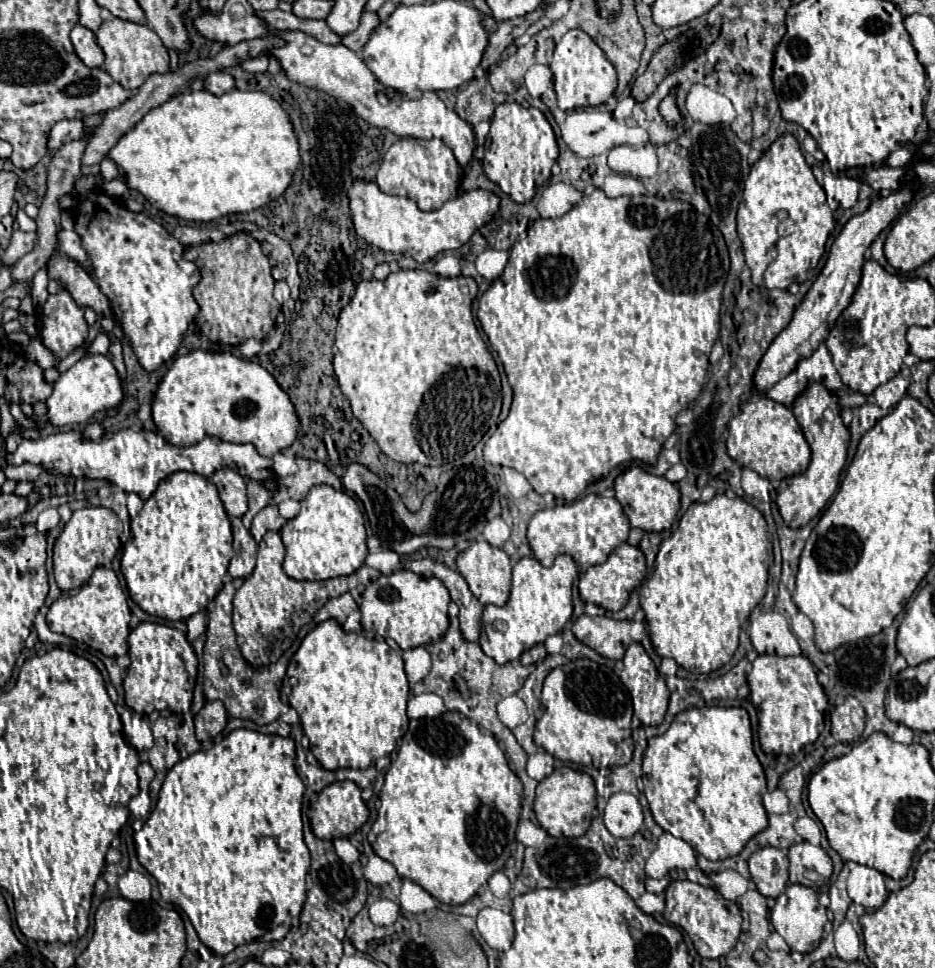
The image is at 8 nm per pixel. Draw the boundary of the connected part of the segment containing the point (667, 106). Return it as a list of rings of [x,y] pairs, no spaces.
[[[673,88],[663,100],[661,100],[661,106],[659,106],[659,114],[665,118],[665,124],[669,128],[673,126],[679,126],[683,122],[683,114],[677,106],[677,88]]]

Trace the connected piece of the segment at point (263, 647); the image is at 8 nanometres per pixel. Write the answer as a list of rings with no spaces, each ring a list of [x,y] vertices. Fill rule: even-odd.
[[[267,532],[259,542],[259,556],[253,574],[245,578],[243,586],[237,590],[233,598],[233,628],[237,632],[237,644],[241,656],[253,668],[275,664],[297,640],[299,630],[305,624],[313,622],[313,614],[317,614],[317,610],[325,606],[329,598],[341,596],[357,588],[359,584],[367,584],[371,579],[377,580],[381,576],[379,570],[363,565],[355,574],[349,576],[331,578],[323,582],[307,582],[307,580],[299,582],[283,572],[281,568],[283,556],[285,548],[281,536],[277,532]]]

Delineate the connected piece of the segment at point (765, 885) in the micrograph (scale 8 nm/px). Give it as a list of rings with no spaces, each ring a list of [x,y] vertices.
[[[773,846],[757,850],[749,858],[751,880],[763,896],[777,898],[787,888],[789,860],[785,852]]]

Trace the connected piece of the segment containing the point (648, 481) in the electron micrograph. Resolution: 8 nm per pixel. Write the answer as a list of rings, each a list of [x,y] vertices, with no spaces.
[[[633,466],[615,478],[613,490],[615,490],[615,498],[623,506],[625,516],[629,518],[631,528],[641,528],[645,532],[661,532],[671,528],[679,510],[679,490],[663,476],[653,476],[641,470],[639,466]]]

